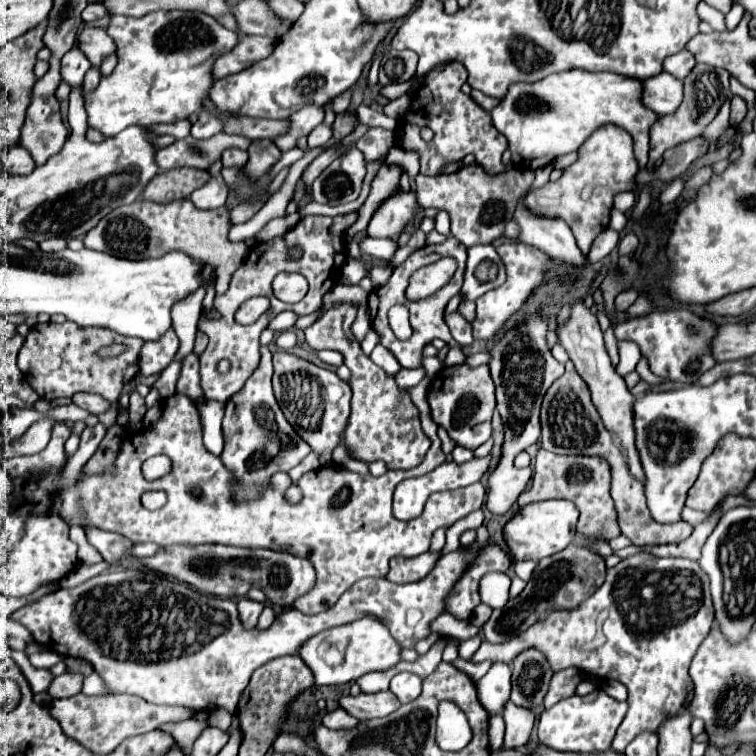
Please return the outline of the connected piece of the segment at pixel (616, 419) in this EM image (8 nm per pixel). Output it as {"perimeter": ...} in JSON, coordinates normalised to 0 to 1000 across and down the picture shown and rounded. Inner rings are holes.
{"perimeter":[[[754,397],[754,418],[749,423],[746,431],[735,434],[738,442],[738,455],[751,466],[754,476],[759,479],[765,495],[770,497],[770,503],[778,508],[780,519],[783,519],[783,529],[786,537],[791,540],[796,558],[802,561],[802,566],[807,571],[815,574],[828,606],[831,606],[831,619],[833,627],[844,635],[849,635],[849,614],[844,608],[844,598],[839,593],[839,553],[833,548],[833,534],[839,534],[839,524],[833,521],[833,516],[825,508],[825,500],[820,495],[815,495],[812,484],[807,481],[807,474],[802,468],[799,460],[799,450],[796,450],[796,437],[791,429],[791,421],[772,405],[770,397]]]}

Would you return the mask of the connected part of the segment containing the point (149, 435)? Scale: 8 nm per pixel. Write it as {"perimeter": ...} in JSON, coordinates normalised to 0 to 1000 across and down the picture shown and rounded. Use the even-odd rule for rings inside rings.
{"perimeter":[[[563,497],[553,511],[540,516],[556,542],[561,574],[571,585],[561,611],[545,622],[516,622],[500,632],[476,630],[447,616],[413,622],[394,635],[402,661],[392,669],[376,661],[376,648],[384,643],[381,627],[368,624],[357,632],[354,646],[341,661],[315,664],[307,659],[299,640],[288,640],[288,632],[307,632],[307,627],[288,603],[270,593],[259,534],[241,521],[230,521],[220,526],[217,548],[198,569],[185,569],[161,582],[148,624],[116,630],[108,643],[98,643],[90,651],[85,659],[82,683],[93,693],[111,690],[161,706],[175,717],[204,717],[209,722],[304,720],[320,725],[357,725],[407,738],[421,757],[421,767],[410,783],[389,794],[389,804],[402,812],[429,810],[431,804],[442,802],[468,770],[479,765],[508,765],[516,738],[542,738],[566,730],[574,701],[595,698],[603,688],[635,675],[640,667],[643,646],[630,638],[598,651],[571,653],[561,669],[561,677],[548,688],[526,688],[519,680],[521,643],[534,632],[558,630],[587,611],[587,598],[577,574],[579,563],[574,561],[563,534],[569,503],[571,500]],[[204,601],[220,601],[228,608],[228,622],[220,630],[198,638],[190,635],[185,616]],[[198,648],[220,651],[222,661],[212,675],[198,677],[188,669],[185,656]]]}

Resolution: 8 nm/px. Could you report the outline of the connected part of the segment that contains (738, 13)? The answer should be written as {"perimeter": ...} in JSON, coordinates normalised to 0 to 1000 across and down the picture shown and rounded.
{"perimeter":[[[968,8],[968,13],[960,19],[960,37],[963,40],[974,37],[976,29],[979,29],[979,24],[981,24],[981,19],[984,19],[984,11],[981,8]]]}

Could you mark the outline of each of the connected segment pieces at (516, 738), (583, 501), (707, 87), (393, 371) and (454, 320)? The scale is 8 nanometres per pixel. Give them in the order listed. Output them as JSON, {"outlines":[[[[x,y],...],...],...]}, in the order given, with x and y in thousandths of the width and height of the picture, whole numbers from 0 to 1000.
{"outlines":[[[[677,926],[667,931],[664,950],[669,955],[669,984],[667,989],[693,987],[706,960],[706,942],[701,937],[683,934]]],[[[714,595],[706,614],[704,643],[685,656],[685,667],[696,669],[701,664],[743,659],[754,661],[765,675],[765,701],[778,709],[815,712],[820,706],[812,667],[807,659],[807,614],[794,603],[738,603],[722,595]]],[[[921,85],[915,90],[915,95],[905,103],[905,132],[897,143],[897,148],[892,151],[881,151],[873,153],[862,169],[860,169],[860,214],[857,214],[857,225],[865,225],[868,212],[876,209],[878,198],[892,196],[894,190],[921,183],[931,175],[931,169],[944,159],[944,153],[950,151],[952,140],[960,135],[966,124],[966,98],[958,90],[944,90],[937,85]]],[[[503,455],[495,460],[495,466],[489,468],[489,474],[492,474],[495,481],[500,481],[503,487],[508,487],[513,497],[524,497],[526,489],[532,487],[532,484],[526,481],[526,476],[521,474],[521,468],[519,468],[513,460],[503,458]]],[[[598,413],[598,415],[590,415],[587,423],[590,423],[590,429],[595,434],[595,442],[598,442],[603,455],[608,455],[608,458],[624,455],[624,431],[622,431],[622,426],[614,423],[611,415]]]]}

